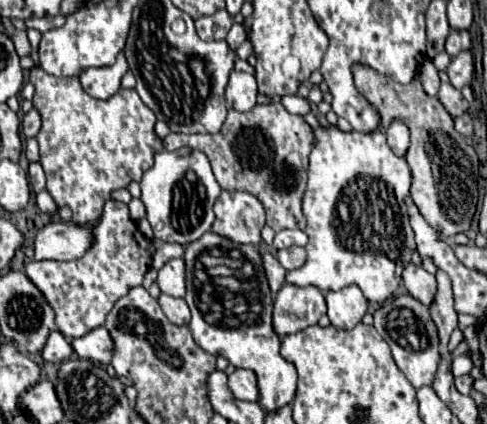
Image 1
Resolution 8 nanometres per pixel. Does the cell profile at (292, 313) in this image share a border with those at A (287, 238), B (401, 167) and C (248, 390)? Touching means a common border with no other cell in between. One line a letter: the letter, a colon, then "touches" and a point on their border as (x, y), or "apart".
A: apart
B: touches (305, 286)
C: apart

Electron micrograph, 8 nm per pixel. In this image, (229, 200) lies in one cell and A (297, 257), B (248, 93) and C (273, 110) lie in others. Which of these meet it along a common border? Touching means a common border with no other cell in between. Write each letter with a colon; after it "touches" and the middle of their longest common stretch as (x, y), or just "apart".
A: apart
B: apart
C: touches (254, 196)

